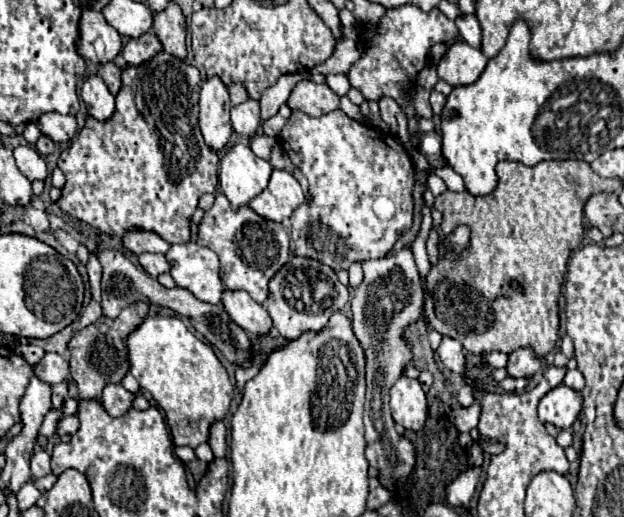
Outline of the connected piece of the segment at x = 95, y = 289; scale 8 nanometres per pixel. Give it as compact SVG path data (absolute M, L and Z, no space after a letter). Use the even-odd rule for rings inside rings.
M90 254L88 278L90 278L90 294L92 294L92 300L96 300L96 302L100 302L100 276L102 276L102 266L96 260L96 256Z

